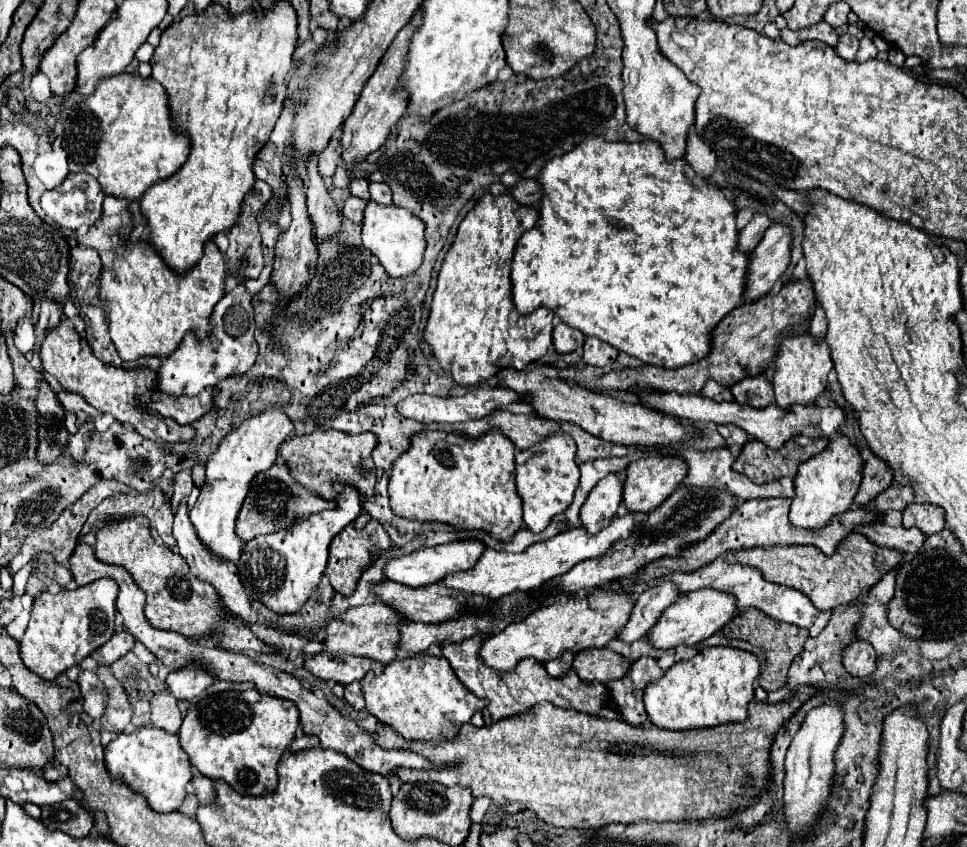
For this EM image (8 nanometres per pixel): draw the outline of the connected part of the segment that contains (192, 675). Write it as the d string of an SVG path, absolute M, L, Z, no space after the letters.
M184 667L180 671L172 671L166 677L166 687L176 697L176 701L190 701L198 697L202 691L206 691L214 683L214 677L204 671L202 667Z

